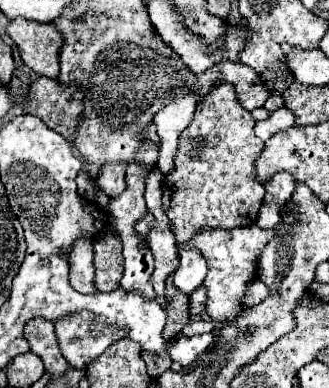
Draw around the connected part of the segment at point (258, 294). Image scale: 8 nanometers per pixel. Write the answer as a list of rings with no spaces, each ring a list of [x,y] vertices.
[[[252,281],[246,289],[246,295],[244,295],[244,307],[248,305],[258,305],[269,295],[269,288],[262,283],[262,281]]]

